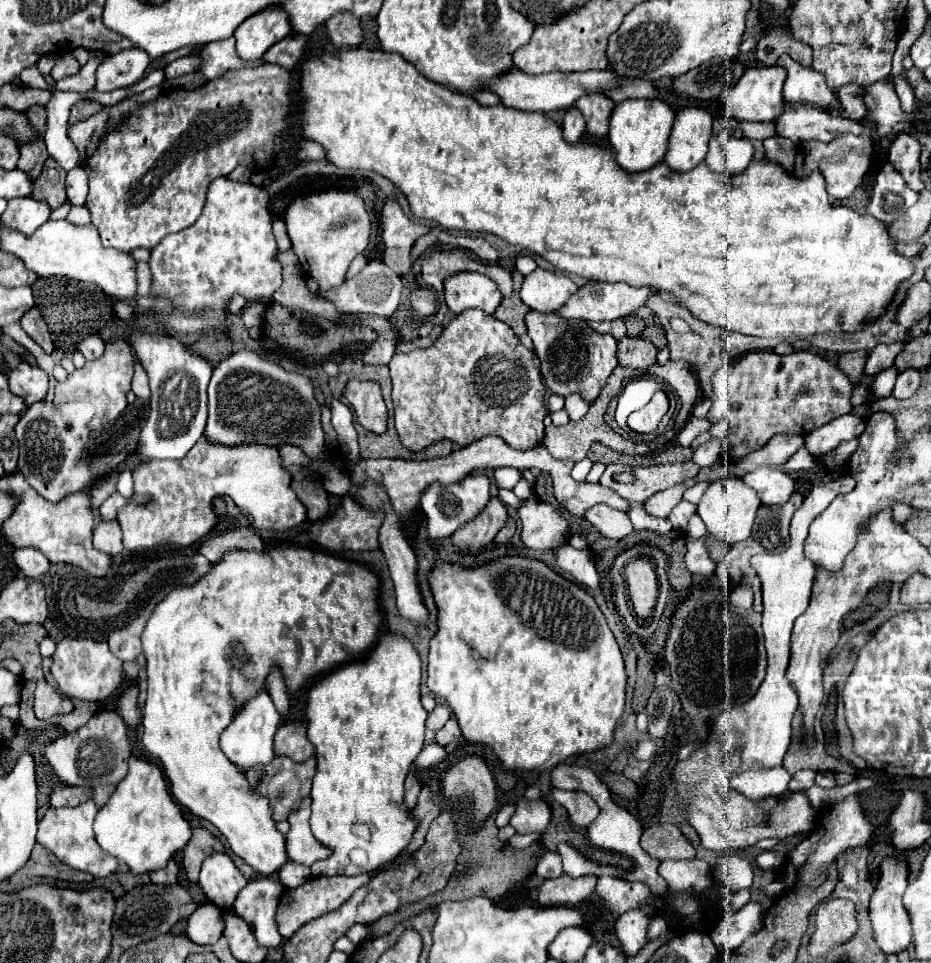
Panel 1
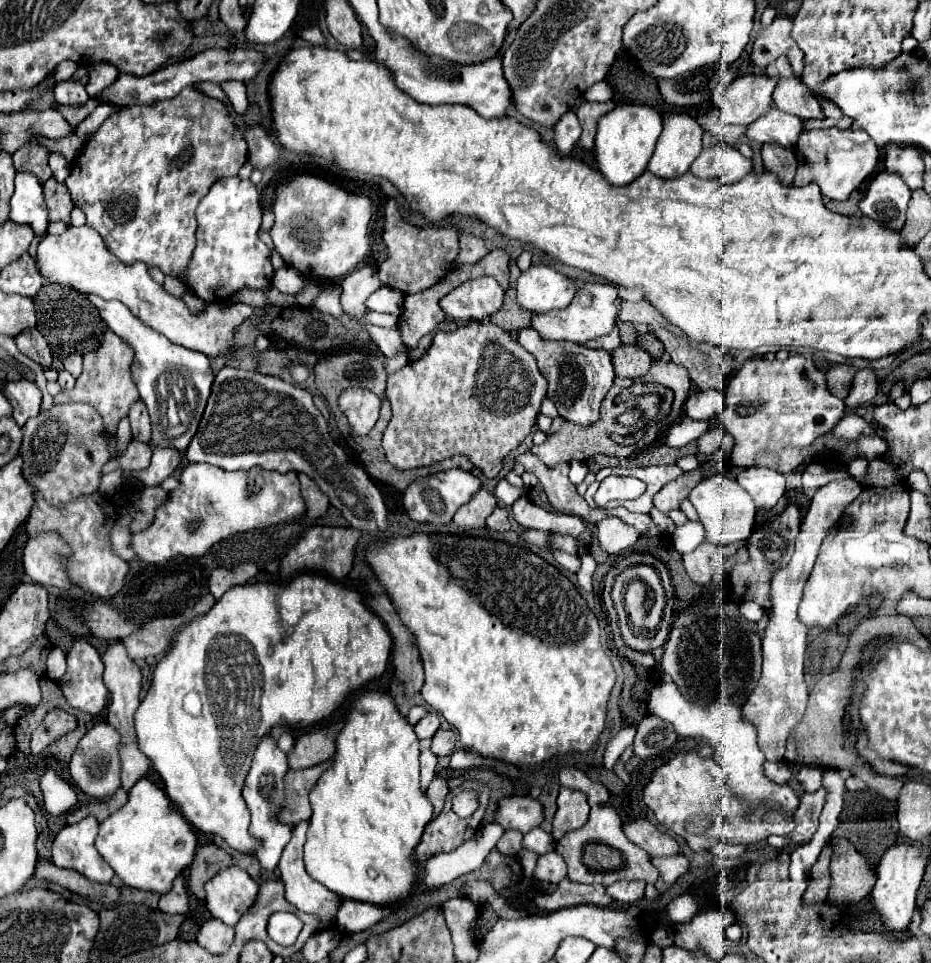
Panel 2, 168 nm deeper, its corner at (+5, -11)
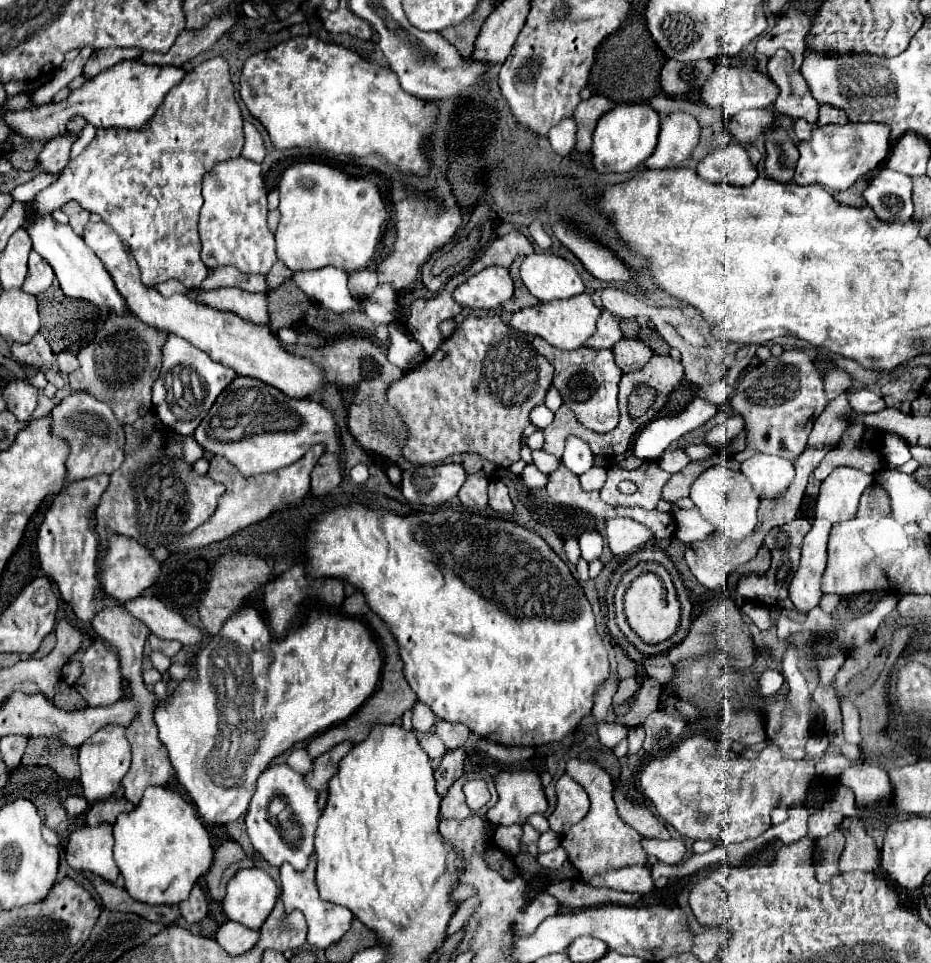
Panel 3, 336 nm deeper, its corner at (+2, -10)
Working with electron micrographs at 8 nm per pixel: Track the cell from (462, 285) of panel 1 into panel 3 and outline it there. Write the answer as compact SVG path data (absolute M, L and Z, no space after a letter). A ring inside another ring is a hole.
M488 267L454 291L454 301L468 309L498 309L514 293L508 269Z

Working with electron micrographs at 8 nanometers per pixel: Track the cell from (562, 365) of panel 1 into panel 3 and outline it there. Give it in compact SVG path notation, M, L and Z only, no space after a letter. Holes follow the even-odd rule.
M534 337L532 341L534 349L544 355L556 369L554 373L554 387L558 389L562 401L568 405L568 409L576 415L576 419L596 431L606 433L612 431L618 423L618 383L622 377L622 371L614 363L614 355L610 349L590 349L580 347L574 351L562 351L556 347L550 347L542 337Z

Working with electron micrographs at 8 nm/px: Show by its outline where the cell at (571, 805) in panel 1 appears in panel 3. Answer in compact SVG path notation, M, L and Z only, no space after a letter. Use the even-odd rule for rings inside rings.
M562 775L558 779L556 795L558 795L558 805L554 813L548 817L548 821L552 831L556 831L558 835L564 835L572 825L576 825L588 813L590 801L584 787L580 787L568 775Z

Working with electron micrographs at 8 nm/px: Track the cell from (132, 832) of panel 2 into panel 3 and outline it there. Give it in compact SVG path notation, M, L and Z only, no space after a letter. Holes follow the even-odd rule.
M148 787L142 801L128 813L120 813L112 823L114 833L114 861L124 877L124 887L128 893L150 905L176 905L190 895L190 887L210 869L212 863L212 845L210 835L204 823L196 817L196 809L184 801L178 793L172 793L166 787Z

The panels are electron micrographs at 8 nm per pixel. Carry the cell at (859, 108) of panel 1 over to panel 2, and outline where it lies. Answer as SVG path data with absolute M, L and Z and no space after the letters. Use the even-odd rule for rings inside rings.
M821 100L821 110L823 110L825 118L823 118L823 120L805 120L805 122L803 122L803 128L805 128L805 130L813 130L813 128L831 128L831 126L841 128L841 130L851 128L851 122L853 122L853 120L851 120L849 116L843 116L841 110L839 110L833 102Z

